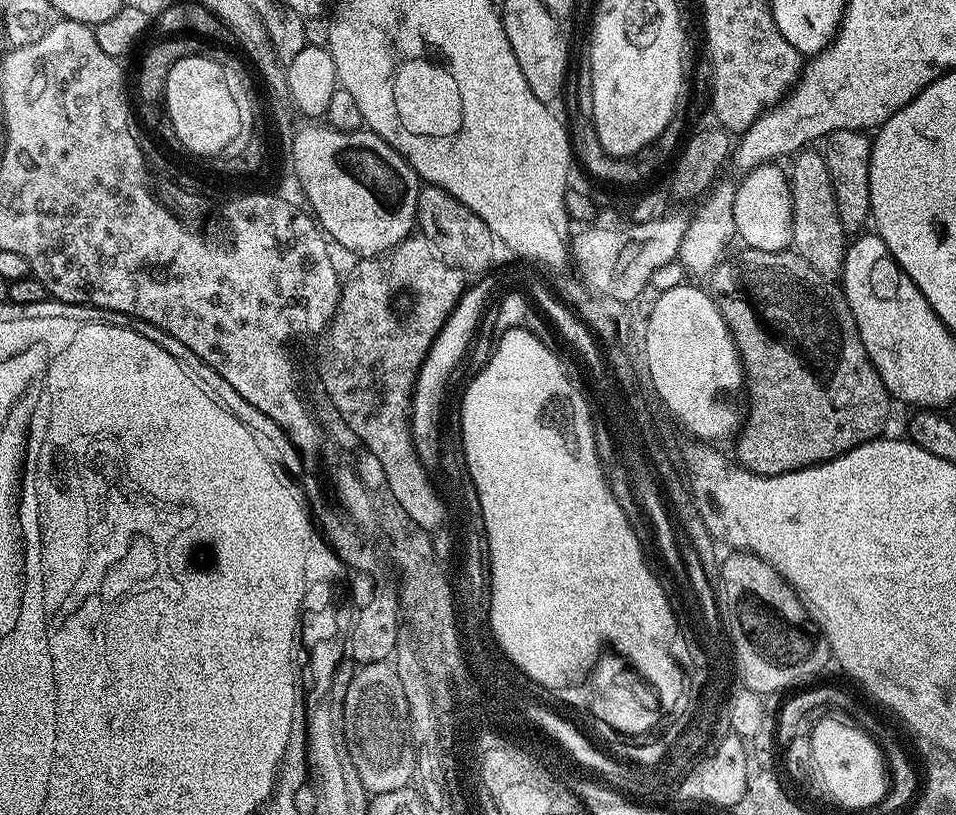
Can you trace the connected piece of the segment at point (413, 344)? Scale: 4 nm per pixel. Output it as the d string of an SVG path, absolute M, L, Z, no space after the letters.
M423 234L408 236L383 256L360 258L355 262L357 264L349 270L348 276L346 272L343 277L340 301L331 324L323 333L324 383L328 385L328 392L332 392L333 400L339 404L340 411L350 421L350 429L378 460L382 470L386 470L386 489L396 494L397 506L428 504L428 508L418 508L417 520L437 524L440 505L429 491L433 481L428 477L429 469L422 466L412 441L412 391L416 388L416 379L430 346L465 290L466 276L459 268L445 262Z

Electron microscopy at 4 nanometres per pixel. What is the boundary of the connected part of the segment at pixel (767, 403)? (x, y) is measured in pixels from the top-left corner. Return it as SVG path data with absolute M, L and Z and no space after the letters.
M745 247L741 256L725 259L716 265L716 269L707 277L707 291L712 297L712 301L718 306L722 318L732 335L732 341L736 343L736 349L740 355L740 363L744 366L744 375L746 377L746 388L750 393L752 391L752 409L747 409L746 423L741 427L738 435L735 437L736 452L735 459L746 470L754 474L763 476L777 476L793 472L799 468L808 468L812 464L821 464L827 460L838 458L846 454L854 446L865 444L867 440L875 440L881 435L884 423L888 420L888 404L890 397L878 370L870 362L866 354L866 346L862 346L862 334L858 334L858 326L854 322L854 314L844 297L843 287L829 282L825 276L818 274L810 262L806 262L794 250L785 250L782 252L771 252L770 250L758 250L757 248Z

